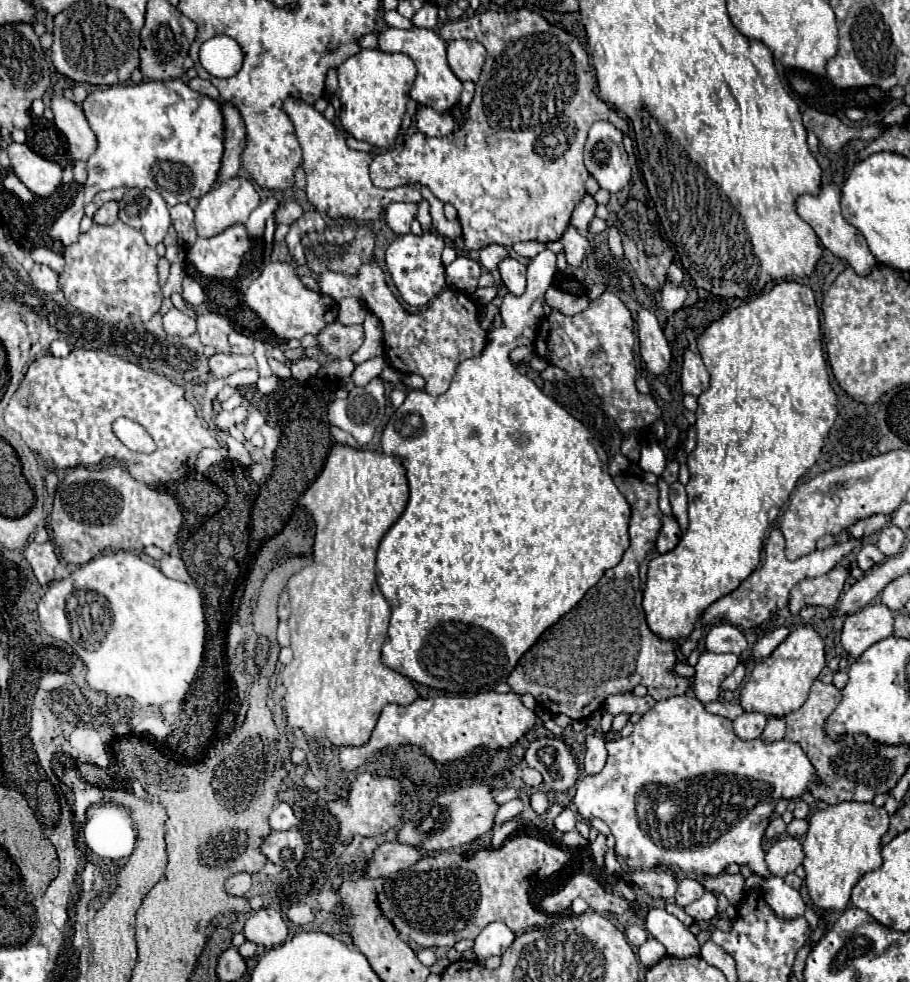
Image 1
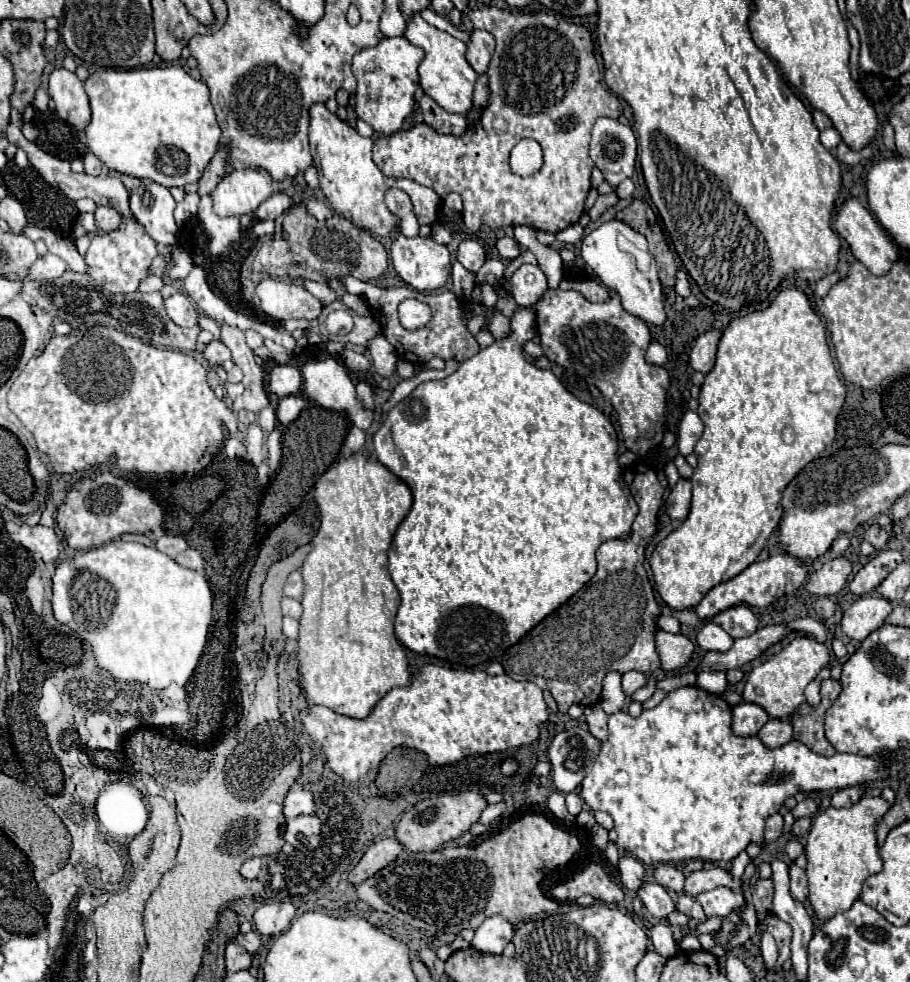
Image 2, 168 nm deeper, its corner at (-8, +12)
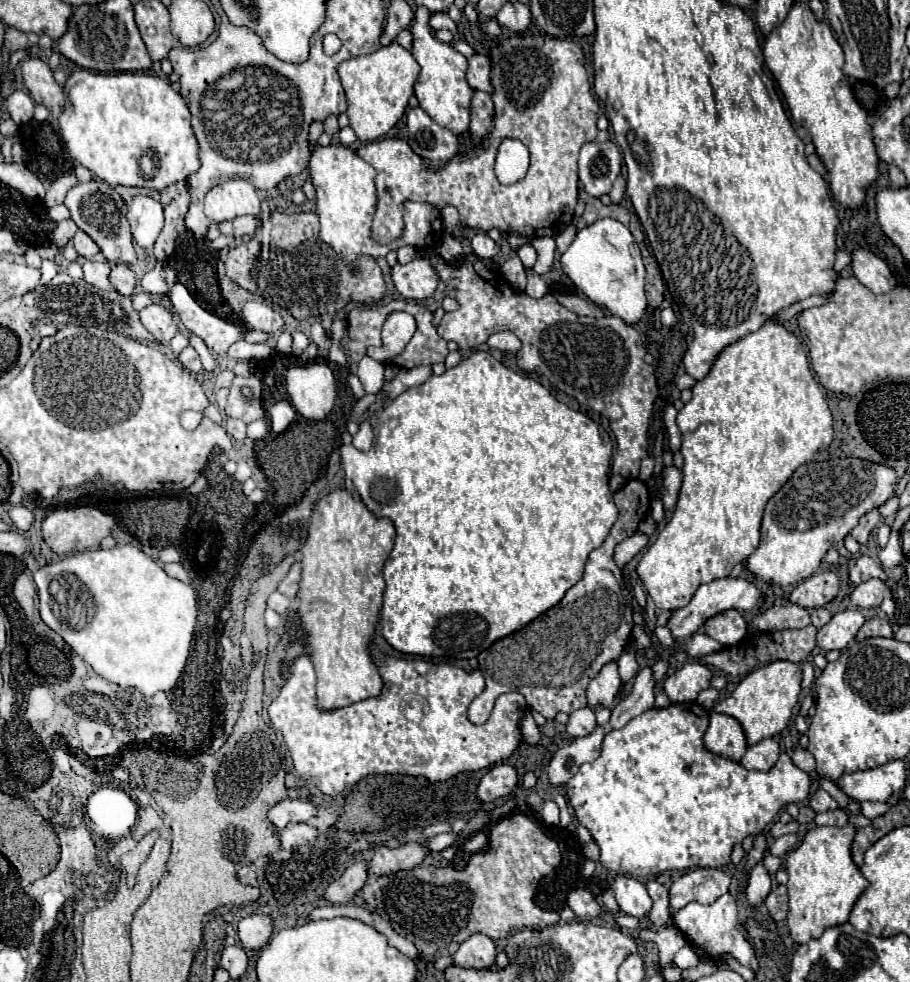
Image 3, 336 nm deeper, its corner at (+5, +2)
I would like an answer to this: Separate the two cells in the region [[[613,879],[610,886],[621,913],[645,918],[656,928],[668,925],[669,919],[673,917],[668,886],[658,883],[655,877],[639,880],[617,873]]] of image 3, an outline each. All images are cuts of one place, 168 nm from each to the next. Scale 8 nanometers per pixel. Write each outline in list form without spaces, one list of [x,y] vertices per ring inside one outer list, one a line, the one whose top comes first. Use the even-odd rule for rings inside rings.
[[[617,873],[610,883],[618,903],[619,911],[635,918],[644,919],[652,908],[652,898],[648,895],[644,880]]]
[[[646,878],[644,880],[648,895],[652,898],[652,908],[646,915],[646,922],[651,922],[656,928],[662,928],[669,923],[673,917],[670,909],[669,889],[656,881],[656,878]]]

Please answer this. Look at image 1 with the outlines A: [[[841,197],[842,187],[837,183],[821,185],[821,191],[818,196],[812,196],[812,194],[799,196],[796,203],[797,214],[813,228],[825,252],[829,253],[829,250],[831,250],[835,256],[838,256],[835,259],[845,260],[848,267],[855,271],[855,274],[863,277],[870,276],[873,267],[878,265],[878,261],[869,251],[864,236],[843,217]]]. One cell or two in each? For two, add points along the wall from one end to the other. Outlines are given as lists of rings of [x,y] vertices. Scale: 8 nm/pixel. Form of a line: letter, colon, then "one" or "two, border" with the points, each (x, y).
A: one

